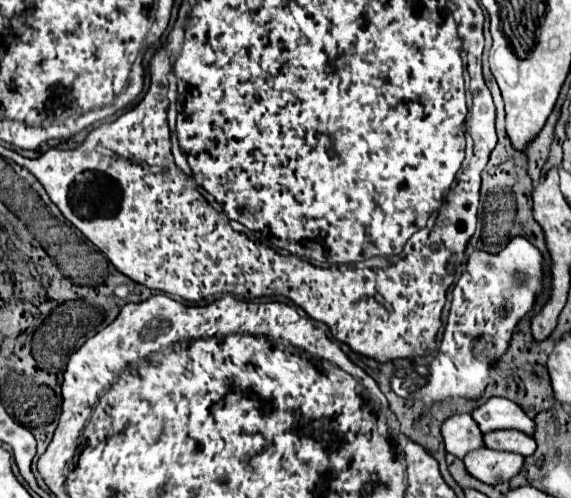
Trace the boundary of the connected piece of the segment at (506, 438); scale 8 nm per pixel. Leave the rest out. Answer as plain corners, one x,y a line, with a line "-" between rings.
493,430
491,434
483,434
483,442
491,450
517,452
521,456
529,456
537,448
535,440
519,430

